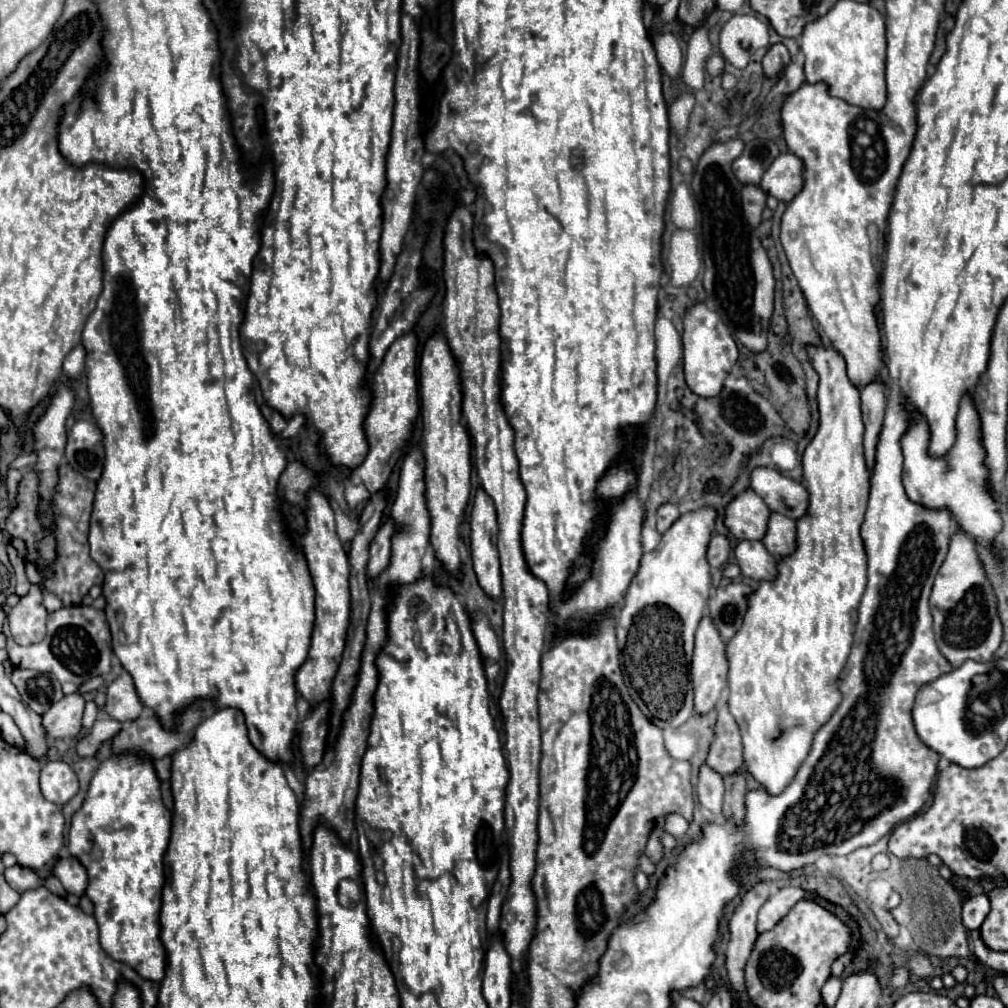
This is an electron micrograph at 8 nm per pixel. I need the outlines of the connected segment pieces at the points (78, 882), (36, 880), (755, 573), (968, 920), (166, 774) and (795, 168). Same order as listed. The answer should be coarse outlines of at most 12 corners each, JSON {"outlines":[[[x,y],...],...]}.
{"outlines":[[[72,855],[56,863],[52,875],[64,889],[82,895],[88,885],[84,865]],[[20,865],[6,869],[8,885],[18,893],[38,889],[42,879]],[[738,541],[742,575],[774,579],[776,557],[762,541]],[[986,893],[974,895],[962,907],[968,931],[980,929],[988,913]],[[166,756],[154,762],[159,779],[170,779],[172,759]],[[778,155],[760,187],[778,201],[802,189],[802,161]]]}

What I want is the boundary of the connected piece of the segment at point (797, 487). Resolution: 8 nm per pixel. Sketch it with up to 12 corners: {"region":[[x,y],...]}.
{"region":[[754,467],[750,487],[774,513],[806,515],[806,489],[778,469]]}

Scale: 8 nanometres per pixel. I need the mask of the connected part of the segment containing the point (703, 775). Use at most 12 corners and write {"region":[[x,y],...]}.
{"region":[[704,763],[696,791],[700,805],[722,813],[724,777]]}

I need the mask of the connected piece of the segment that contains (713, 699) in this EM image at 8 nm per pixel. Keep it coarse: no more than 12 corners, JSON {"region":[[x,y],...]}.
{"region":[[704,617],[692,655],[694,713],[716,707],[726,687],[724,643]]}

